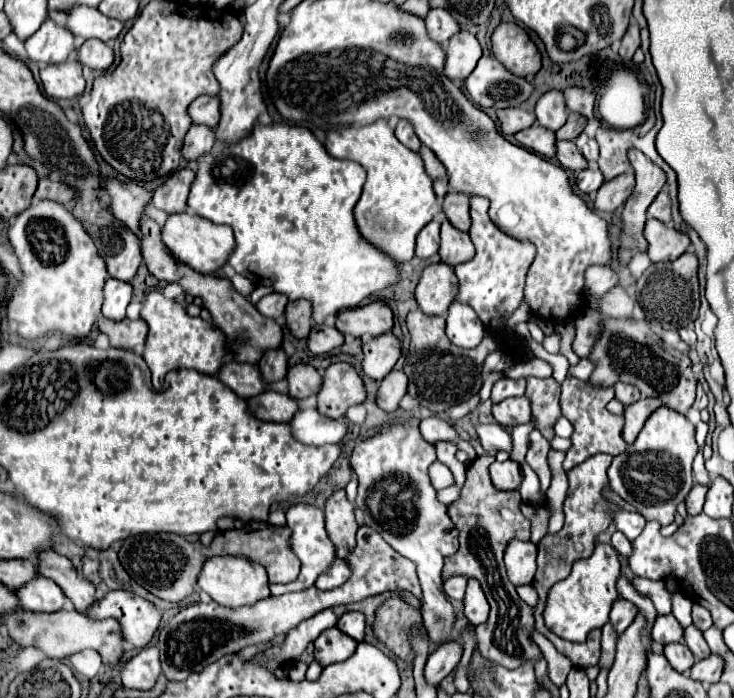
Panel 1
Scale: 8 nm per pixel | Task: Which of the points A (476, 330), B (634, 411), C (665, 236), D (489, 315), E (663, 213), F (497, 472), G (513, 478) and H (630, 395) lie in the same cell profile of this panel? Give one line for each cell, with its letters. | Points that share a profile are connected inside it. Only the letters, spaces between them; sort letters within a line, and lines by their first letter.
A
B
C
D
E
F G
H

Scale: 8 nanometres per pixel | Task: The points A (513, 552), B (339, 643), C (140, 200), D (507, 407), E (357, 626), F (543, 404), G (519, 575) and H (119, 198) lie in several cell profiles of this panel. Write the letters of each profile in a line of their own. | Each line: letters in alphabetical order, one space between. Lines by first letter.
A G
B
C H
D
E
F

